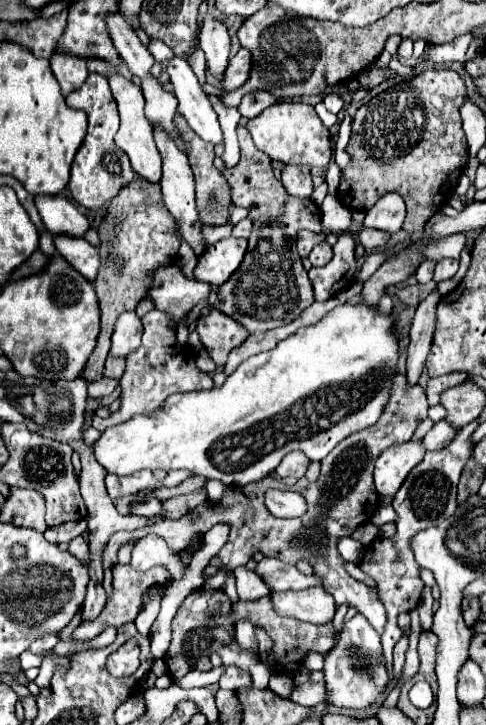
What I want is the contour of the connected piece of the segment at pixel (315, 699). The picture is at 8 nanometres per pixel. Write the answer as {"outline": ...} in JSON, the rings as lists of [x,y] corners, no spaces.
{"outline":[[[310,681],[294,685],[290,693],[290,701],[304,707],[316,707],[318,703],[326,703],[326,691],[322,685],[324,683],[310,683]]]}

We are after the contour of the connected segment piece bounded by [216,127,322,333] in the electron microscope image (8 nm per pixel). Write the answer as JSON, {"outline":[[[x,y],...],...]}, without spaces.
{"outline":[[[238,127],[238,143],[242,153],[240,163],[234,169],[224,169],[222,175],[232,189],[232,203],[250,209],[248,217],[254,221],[254,229],[242,265],[224,285],[220,285],[216,309],[230,315],[234,321],[240,321],[250,333],[260,333],[294,321],[314,303],[308,271],[296,253],[296,231],[320,231],[322,225],[316,203],[286,193],[282,183],[274,177],[272,159],[256,149],[244,127]]]}

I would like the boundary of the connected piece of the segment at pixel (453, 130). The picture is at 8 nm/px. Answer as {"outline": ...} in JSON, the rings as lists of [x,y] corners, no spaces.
{"outline":[[[430,69],[409,83],[400,81],[388,87],[362,105],[354,115],[352,137],[346,147],[350,163],[340,175],[340,201],[354,211],[366,211],[384,193],[396,191],[408,209],[404,231],[420,235],[426,221],[454,195],[458,177],[468,163],[460,117],[464,97],[466,85],[456,71]]]}

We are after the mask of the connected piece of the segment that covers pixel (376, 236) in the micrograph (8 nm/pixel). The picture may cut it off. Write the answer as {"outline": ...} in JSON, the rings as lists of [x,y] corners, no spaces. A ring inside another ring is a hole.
{"outline":[[[362,229],[358,231],[358,241],[364,245],[364,249],[378,249],[384,247],[388,243],[390,235],[384,231],[376,231],[376,229]]]}

